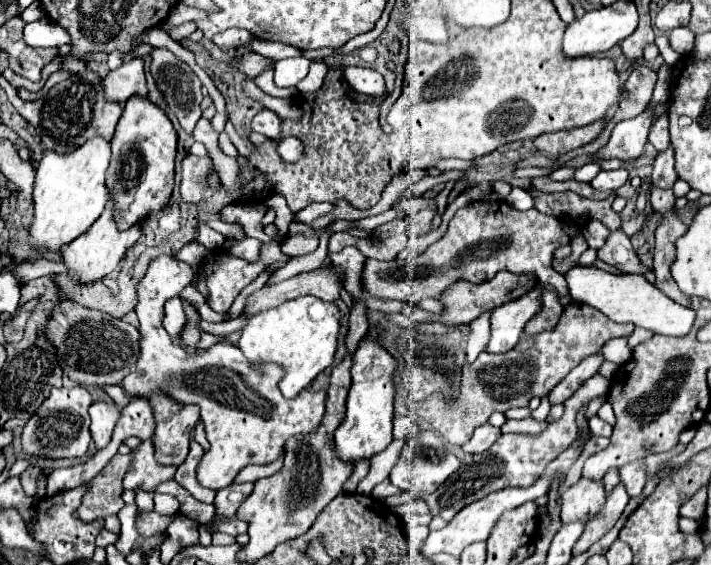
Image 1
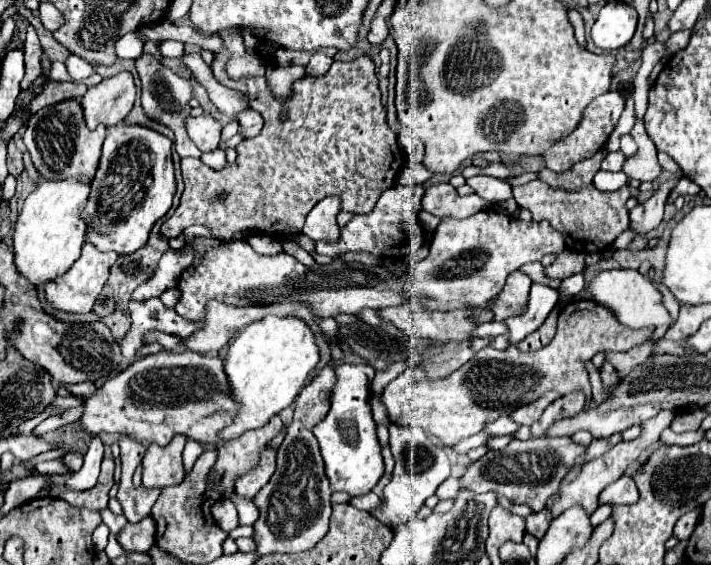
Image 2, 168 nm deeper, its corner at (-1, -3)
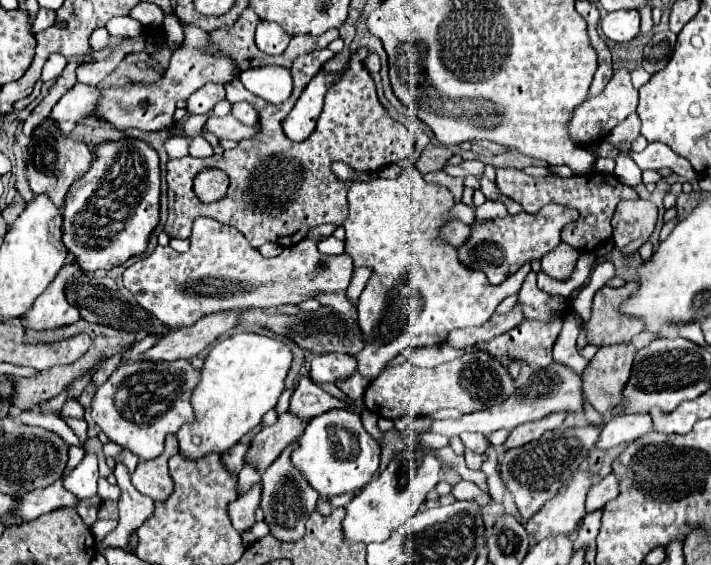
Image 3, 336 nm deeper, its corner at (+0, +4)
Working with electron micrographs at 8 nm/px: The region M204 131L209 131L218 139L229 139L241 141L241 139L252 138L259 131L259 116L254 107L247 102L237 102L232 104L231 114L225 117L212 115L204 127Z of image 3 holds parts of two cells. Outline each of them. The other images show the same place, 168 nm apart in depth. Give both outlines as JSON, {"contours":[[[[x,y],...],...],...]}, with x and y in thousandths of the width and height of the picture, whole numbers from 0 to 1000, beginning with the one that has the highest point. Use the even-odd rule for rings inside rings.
{"contours":[[[[333,181],[326,184],[325,202],[328,209],[338,214],[343,223],[356,223],[364,219],[364,205],[357,189],[347,181]]],[[[326,202],[316,204],[316,207],[298,204],[284,228],[300,235],[309,248],[322,246],[336,251],[339,246],[354,244],[360,239],[364,232],[364,219],[343,223],[338,214],[328,209]]]]}

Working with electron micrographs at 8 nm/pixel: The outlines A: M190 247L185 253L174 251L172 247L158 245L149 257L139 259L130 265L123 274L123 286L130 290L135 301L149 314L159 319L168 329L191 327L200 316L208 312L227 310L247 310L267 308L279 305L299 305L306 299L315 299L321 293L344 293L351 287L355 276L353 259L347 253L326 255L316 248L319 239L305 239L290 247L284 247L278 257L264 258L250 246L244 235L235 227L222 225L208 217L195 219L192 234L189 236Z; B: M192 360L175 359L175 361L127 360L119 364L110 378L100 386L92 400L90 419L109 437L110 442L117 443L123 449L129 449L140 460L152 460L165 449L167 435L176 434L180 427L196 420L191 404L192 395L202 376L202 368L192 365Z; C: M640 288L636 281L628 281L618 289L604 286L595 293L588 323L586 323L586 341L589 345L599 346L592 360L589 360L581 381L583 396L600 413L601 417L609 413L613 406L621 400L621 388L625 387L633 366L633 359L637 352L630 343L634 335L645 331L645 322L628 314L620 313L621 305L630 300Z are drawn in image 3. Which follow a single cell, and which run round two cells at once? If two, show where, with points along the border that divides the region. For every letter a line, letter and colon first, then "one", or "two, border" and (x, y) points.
A: one
B: one
C: two, border (629, 343), (623, 342), (599, 346)

